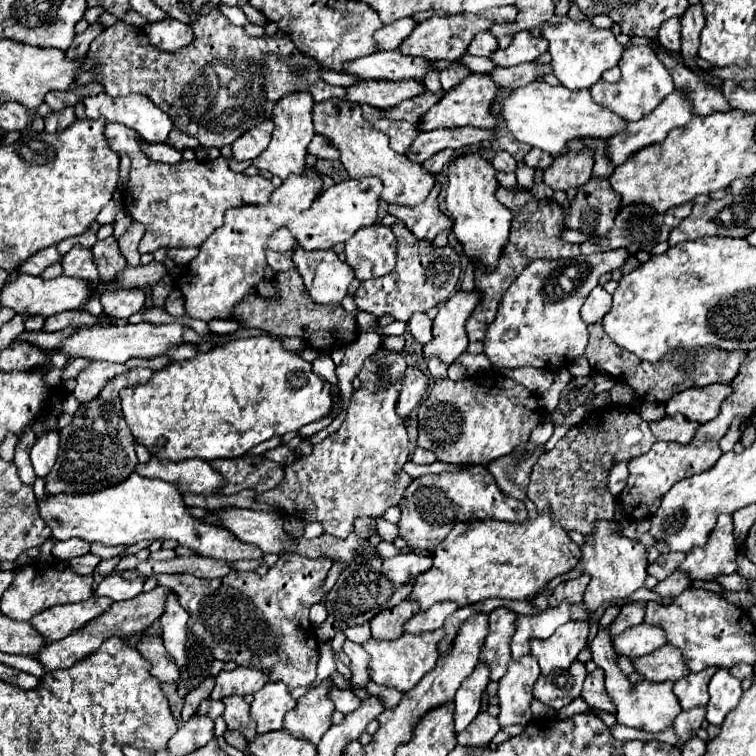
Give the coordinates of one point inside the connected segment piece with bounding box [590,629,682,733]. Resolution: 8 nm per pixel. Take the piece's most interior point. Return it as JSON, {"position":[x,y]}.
{"position":[652,707]}

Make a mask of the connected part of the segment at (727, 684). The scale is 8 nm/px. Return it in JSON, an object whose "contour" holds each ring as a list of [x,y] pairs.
{"contour":[[[718,669],[716,675],[710,679],[710,701],[706,705],[708,723],[722,725],[728,711],[732,711],[738,705],[740,695],[740,679],[736,679],[730,673],[730,669]]]}

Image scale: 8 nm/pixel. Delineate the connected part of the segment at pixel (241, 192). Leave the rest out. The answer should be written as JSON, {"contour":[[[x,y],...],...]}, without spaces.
{"contour":[[[108,123],[104,135],[118,155],[126,153],[132,161],[130,183],[124,191],[124,209],[134,221],[140,221],[146,227],[138,247],[140,253],[154,253],[160,247],[200,247],[222,225],[228,209],[240,205],[264,205],[274,191],[270,179],[234,173],[226,157],[164,165],[146,157],[142,139],[130,127]]]}

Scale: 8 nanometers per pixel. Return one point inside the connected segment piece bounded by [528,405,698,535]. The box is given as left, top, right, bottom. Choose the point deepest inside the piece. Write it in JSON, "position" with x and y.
{"position":[570,480]}

